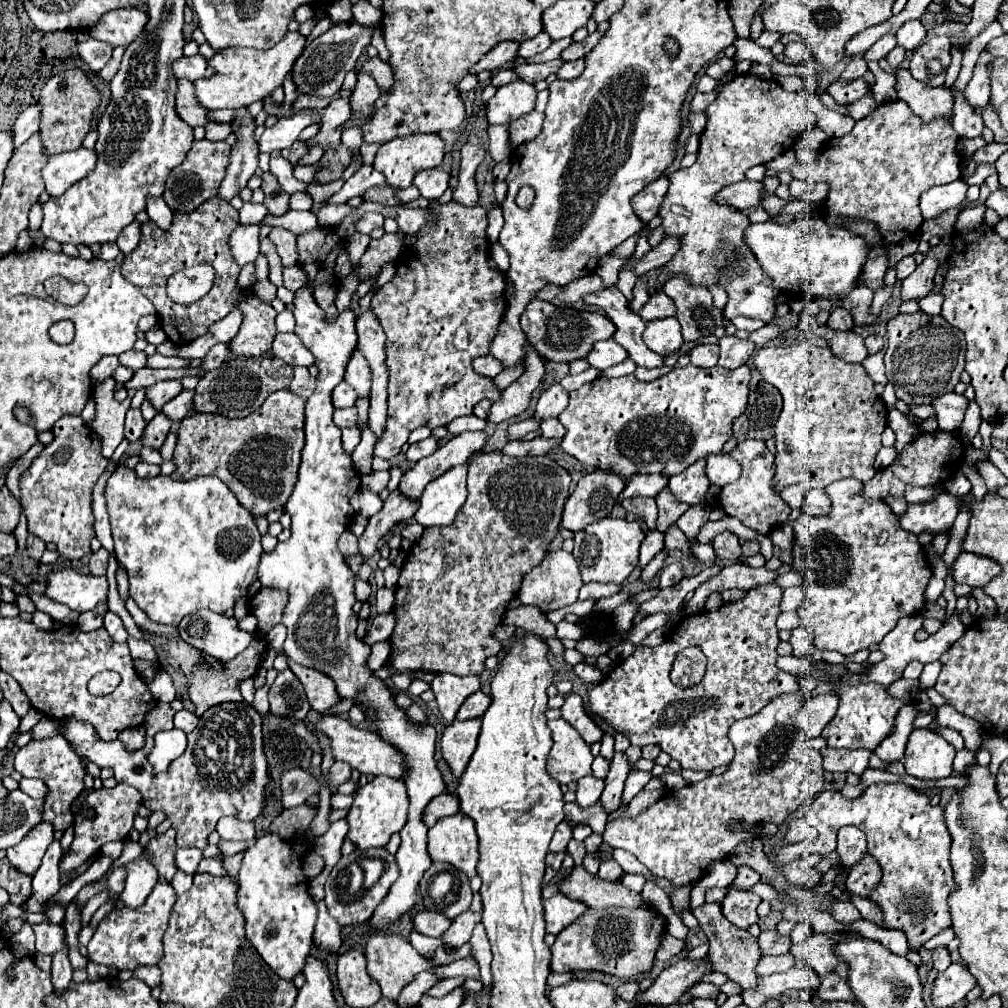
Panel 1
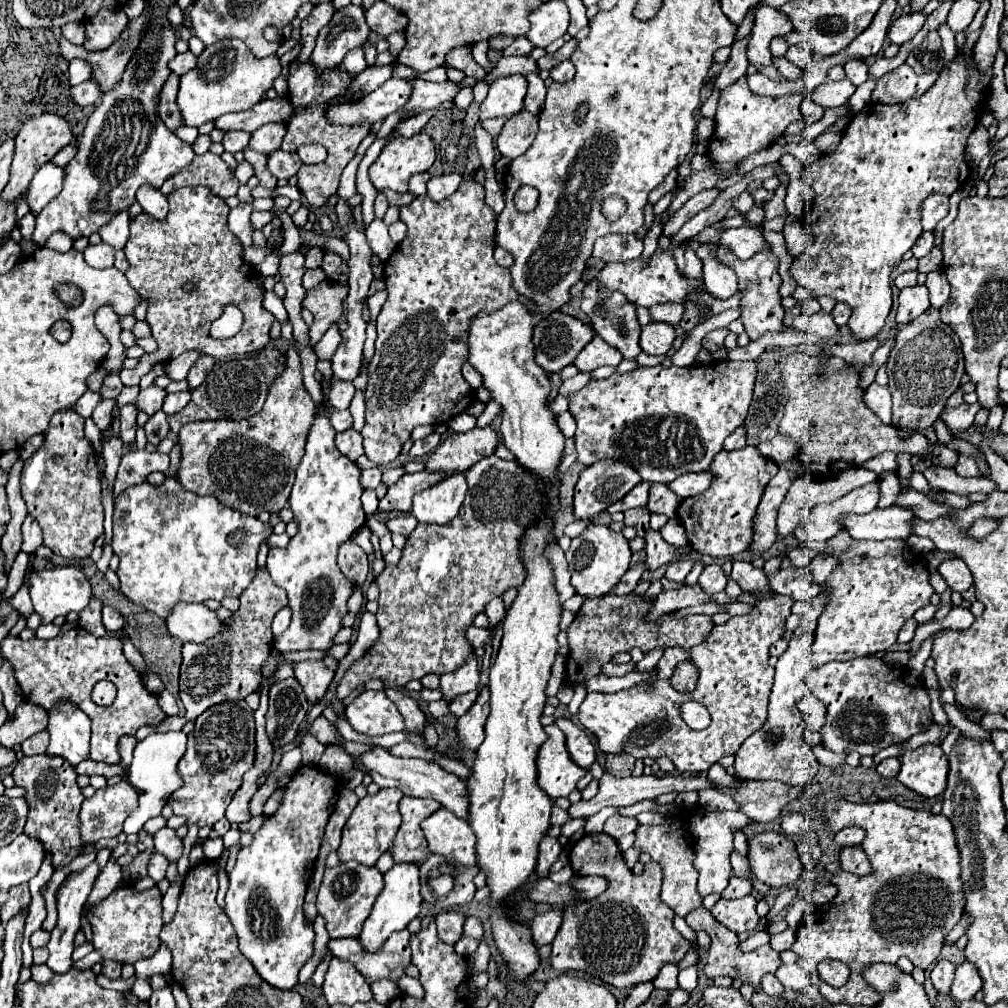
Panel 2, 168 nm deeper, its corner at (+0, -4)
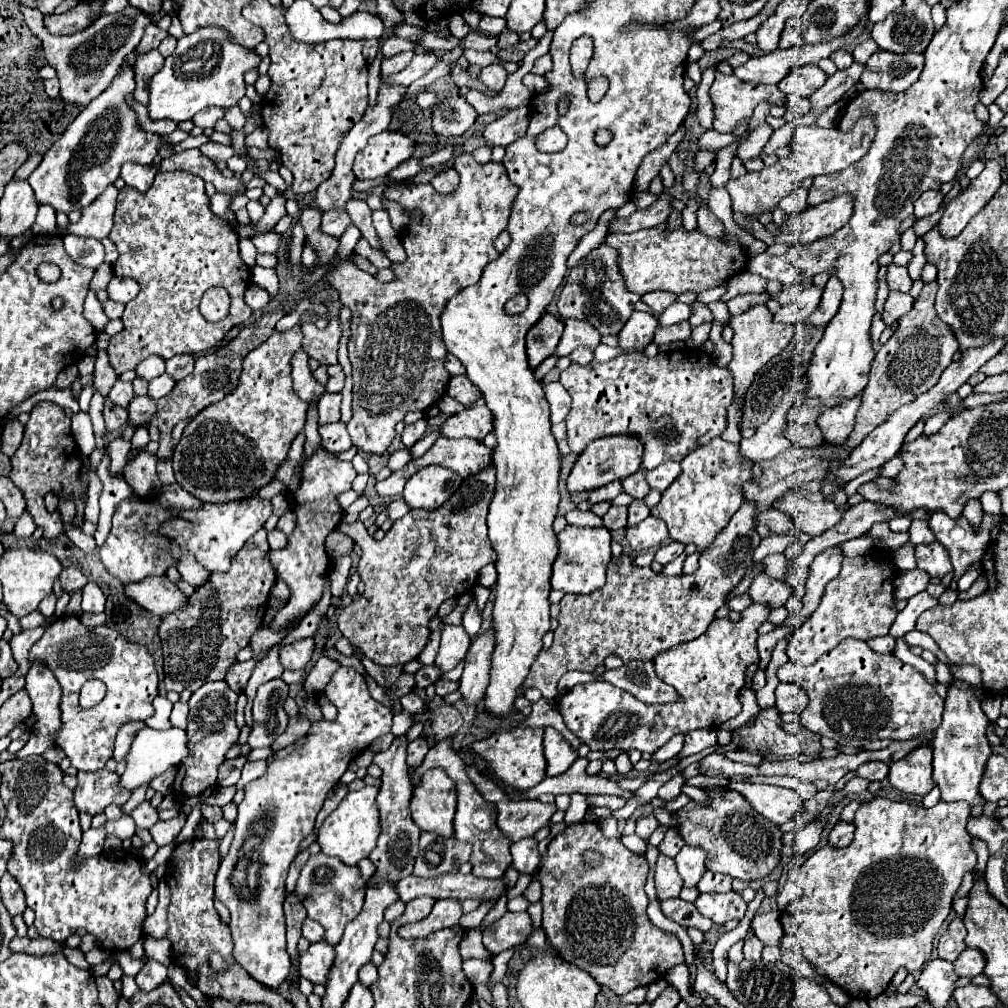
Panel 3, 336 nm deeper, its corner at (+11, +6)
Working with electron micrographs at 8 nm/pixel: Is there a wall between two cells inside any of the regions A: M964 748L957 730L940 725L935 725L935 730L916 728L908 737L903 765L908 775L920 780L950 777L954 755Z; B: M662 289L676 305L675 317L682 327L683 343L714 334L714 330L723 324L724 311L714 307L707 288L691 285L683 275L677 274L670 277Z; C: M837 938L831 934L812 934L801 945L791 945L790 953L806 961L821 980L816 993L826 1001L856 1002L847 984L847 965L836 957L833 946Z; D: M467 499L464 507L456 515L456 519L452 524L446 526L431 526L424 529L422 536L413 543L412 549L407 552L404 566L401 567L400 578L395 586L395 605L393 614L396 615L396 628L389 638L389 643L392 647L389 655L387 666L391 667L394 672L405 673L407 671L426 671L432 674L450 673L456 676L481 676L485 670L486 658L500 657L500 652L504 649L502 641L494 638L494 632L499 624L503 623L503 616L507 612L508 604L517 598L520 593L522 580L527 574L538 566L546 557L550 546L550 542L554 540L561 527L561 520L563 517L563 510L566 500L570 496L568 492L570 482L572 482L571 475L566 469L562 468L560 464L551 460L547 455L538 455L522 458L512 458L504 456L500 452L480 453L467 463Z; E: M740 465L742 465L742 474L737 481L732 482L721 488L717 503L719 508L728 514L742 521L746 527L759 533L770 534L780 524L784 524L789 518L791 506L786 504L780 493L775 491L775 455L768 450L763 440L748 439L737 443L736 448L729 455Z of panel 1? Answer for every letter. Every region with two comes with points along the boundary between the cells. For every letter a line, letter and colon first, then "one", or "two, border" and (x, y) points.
A: two, border (934, 730), (946, 740), (956, 751)
B: one
C: one
D: one
E: one

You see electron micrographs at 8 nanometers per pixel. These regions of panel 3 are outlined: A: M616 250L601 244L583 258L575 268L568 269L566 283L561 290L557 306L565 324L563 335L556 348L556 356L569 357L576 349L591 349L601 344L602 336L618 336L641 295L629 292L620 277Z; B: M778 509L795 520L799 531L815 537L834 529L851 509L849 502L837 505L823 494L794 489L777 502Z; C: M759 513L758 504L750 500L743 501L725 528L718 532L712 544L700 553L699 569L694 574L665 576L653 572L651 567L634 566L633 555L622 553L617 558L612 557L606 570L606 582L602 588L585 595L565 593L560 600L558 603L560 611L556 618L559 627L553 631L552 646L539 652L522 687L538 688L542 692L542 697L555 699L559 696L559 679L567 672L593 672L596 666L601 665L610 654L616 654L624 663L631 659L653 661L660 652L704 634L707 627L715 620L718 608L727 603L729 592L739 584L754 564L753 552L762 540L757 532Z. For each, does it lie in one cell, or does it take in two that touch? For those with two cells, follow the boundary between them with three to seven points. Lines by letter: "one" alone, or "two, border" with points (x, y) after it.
A: two, border (563, 319), (583, 319), (602, 335)
B: one
C: one

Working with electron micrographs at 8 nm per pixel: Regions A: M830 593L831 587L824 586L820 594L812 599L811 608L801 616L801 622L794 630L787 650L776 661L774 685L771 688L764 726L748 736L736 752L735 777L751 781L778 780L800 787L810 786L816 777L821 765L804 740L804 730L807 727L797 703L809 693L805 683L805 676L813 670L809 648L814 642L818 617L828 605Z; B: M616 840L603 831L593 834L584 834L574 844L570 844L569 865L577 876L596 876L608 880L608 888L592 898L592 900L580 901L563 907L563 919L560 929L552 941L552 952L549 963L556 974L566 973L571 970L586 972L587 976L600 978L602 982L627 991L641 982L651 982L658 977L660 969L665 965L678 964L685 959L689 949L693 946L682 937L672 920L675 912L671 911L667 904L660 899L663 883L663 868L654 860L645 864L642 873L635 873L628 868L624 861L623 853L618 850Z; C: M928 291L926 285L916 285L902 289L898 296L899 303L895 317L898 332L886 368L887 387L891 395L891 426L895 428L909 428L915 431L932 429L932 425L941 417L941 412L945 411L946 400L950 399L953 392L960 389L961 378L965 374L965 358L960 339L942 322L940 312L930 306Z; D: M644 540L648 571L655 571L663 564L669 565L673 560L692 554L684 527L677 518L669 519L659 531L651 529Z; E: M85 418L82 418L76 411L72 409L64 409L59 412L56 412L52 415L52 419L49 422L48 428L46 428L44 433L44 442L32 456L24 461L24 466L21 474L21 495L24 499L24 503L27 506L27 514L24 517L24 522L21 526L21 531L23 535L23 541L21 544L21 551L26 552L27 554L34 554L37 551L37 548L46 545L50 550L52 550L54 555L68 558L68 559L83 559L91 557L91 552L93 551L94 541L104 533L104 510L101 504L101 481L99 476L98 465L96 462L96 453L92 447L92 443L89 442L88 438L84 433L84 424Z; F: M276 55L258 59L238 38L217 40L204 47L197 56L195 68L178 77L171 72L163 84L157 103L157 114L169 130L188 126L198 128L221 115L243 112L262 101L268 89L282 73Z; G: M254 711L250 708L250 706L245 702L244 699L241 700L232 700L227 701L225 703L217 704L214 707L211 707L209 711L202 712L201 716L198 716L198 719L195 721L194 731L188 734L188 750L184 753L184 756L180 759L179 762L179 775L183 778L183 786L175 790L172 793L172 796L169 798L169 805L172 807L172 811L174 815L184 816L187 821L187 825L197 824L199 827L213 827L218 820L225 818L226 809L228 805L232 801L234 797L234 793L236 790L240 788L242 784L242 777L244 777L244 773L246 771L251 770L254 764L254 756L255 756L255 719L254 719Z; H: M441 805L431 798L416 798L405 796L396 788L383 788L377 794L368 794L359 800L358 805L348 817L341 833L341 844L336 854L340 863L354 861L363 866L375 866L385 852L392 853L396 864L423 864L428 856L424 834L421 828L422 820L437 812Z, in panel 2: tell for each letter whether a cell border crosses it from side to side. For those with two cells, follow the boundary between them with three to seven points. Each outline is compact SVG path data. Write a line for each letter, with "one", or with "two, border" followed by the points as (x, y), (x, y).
A: one
B: one
C: two, border (931, 307), (928, 307), (905, 324), (898, 326)
D: two, border (659, 530), (661, 537), (674, 548), (688, 545)
E: two, border (27, 512), (39, 526), (42, 532), (43, 543)
F: two, border (179, 77), (176, 105), (181, 122), (184, 125)
G: one
H: two, border (404, 796), (398, 801), (400, 823), (389, 850)

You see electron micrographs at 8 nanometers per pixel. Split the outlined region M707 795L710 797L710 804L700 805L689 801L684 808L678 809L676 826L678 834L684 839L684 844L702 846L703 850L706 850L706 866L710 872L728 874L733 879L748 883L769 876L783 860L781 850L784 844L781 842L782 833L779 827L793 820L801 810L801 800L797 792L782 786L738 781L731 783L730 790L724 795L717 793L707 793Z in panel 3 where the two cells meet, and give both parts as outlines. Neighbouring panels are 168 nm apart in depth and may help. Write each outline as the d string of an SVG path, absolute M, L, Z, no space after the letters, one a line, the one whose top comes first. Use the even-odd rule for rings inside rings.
M747 781L733 782L731 788L741 793L756 813L777 826L793 820L801 810L800 796L790 788Z
M730 788L724 795L717 793L707 793L707 795L710 797L710 804L700 805L689 801L684 808L678 809L676 826L678 834L684 839L684 844L702 846L703 850L706 850L706 866L710 872L728 874L733 879L747 881L748 883L751 880L762 880L769 876L779 866L779 862L783 860L781 850L784 844L781 842L780 826L756 813L747 799L741 793L736 792L735 789Z

